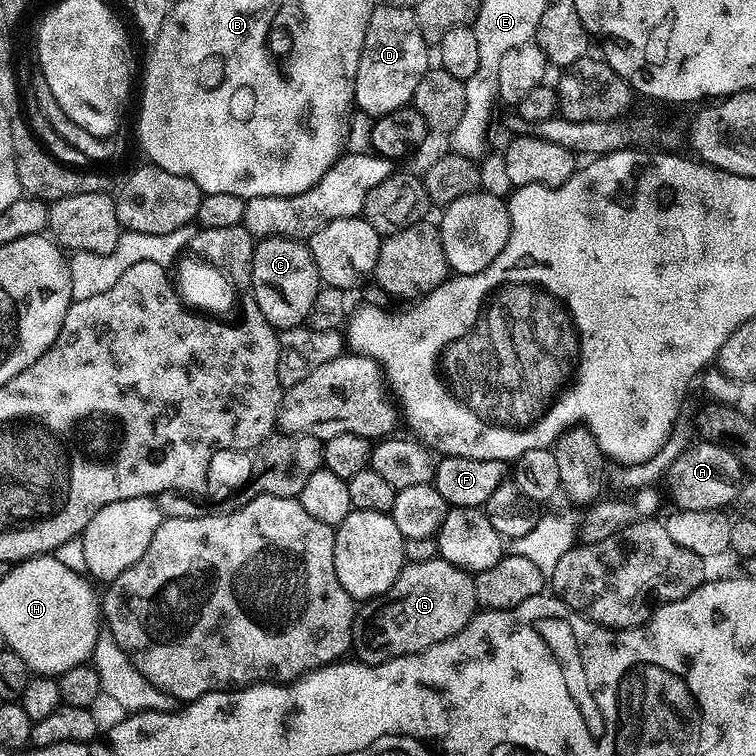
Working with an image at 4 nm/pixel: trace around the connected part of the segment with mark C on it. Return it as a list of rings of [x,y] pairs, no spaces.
[[[265,236],[257,243],[252,263],[250,299],[258,302],[262,318],[266,318],[272,328],[301,327],[307,321],[310,306],[314,306],[314,298],[318,298],[321,287],[318,266],[314,266],[314,258],[305,241],[285,236]]]

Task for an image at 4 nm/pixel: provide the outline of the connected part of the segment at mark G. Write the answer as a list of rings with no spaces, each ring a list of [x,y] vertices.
[[[442,559],[405,563],[386,594],[361,603],[352,627],[351,651],[362,664],[381,664],[414,654],[458,634],[476,615],[474,579]]]

